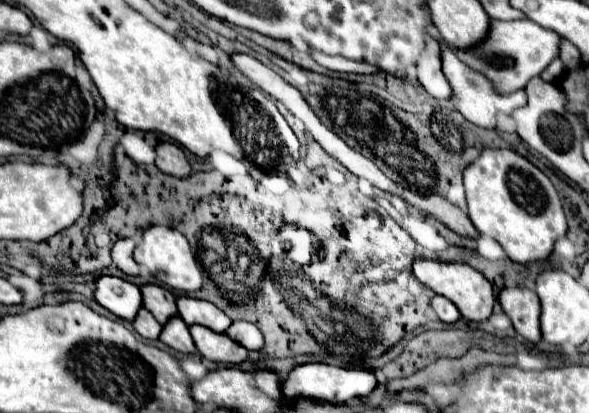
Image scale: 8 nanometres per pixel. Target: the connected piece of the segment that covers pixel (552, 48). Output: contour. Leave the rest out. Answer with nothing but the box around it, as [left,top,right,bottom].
[456,19,562,93]

